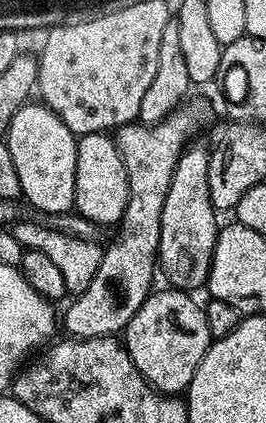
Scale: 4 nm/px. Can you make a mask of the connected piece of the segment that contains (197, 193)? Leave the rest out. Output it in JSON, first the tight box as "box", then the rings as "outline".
{"box":[158,144,218,291],"outline":[[[189,144],[174,167],[174,179],[170,191],[166,191],[166,203],[162,203],[162,223],[160,224],[160,252],[158,269],[169,286],[185,291],[207,286],[210,263],[216,246],[218,210],[210,199],[210,179],[208,178],[207,148]]]}

